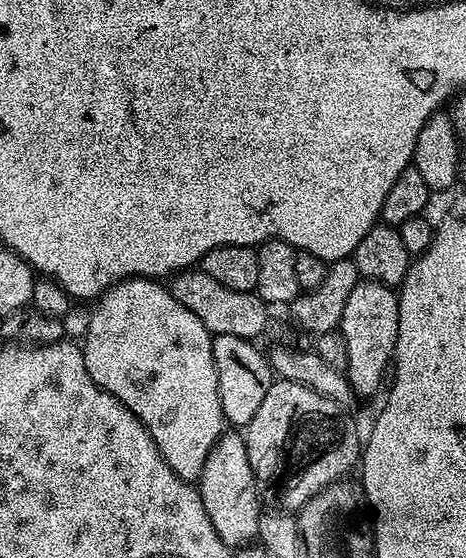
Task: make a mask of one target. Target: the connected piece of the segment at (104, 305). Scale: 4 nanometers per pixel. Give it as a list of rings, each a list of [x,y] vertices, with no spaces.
[[[132,276],[129,280],[117,282],[99,297],[92,308],[95,309],[92,310],[91,321],[87,324],[87,341],[82,341],[81,344],[83,357],[85,358],[85,370],[89,370],[89,378],[93,378],[93,382],[97,382],[97,386],[101,386],[109,394],[113,394],[113,398],[121,401],[140,420],[145,426],[145,430],[153,438],[157,450],[161,450],[165,462],[169,462],[171,469],[180,478],[192,482],[198,481],[201,470],[205,466],[205,458],[209,458],[209,450],[213,450],[213,446],[225,431],[221,398],[217,390],[217,370],[213,362],[213,346],[211,345],[213,337],[211,333],[201,322],[201,318],[197,318],[197,314],[193,314],[193,310],[185,310],[185,306],[181,306],[181,302],[177,302],[177,298],[166,283],[155,278]]]

